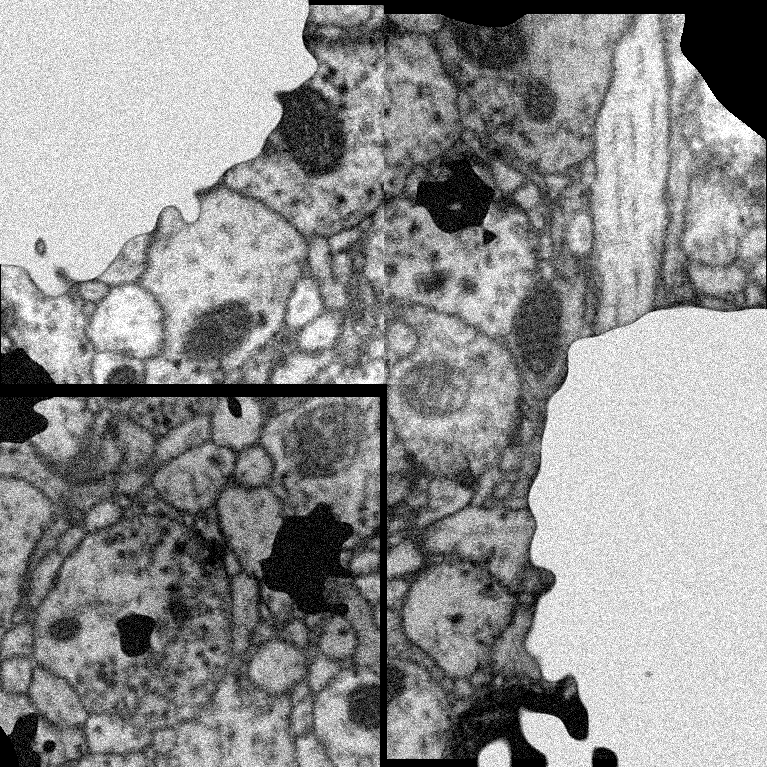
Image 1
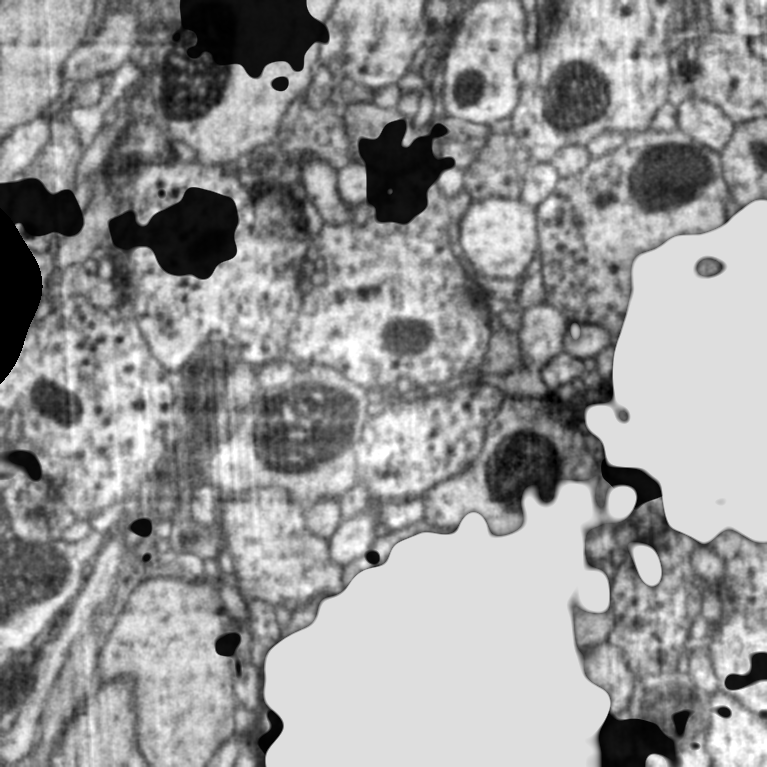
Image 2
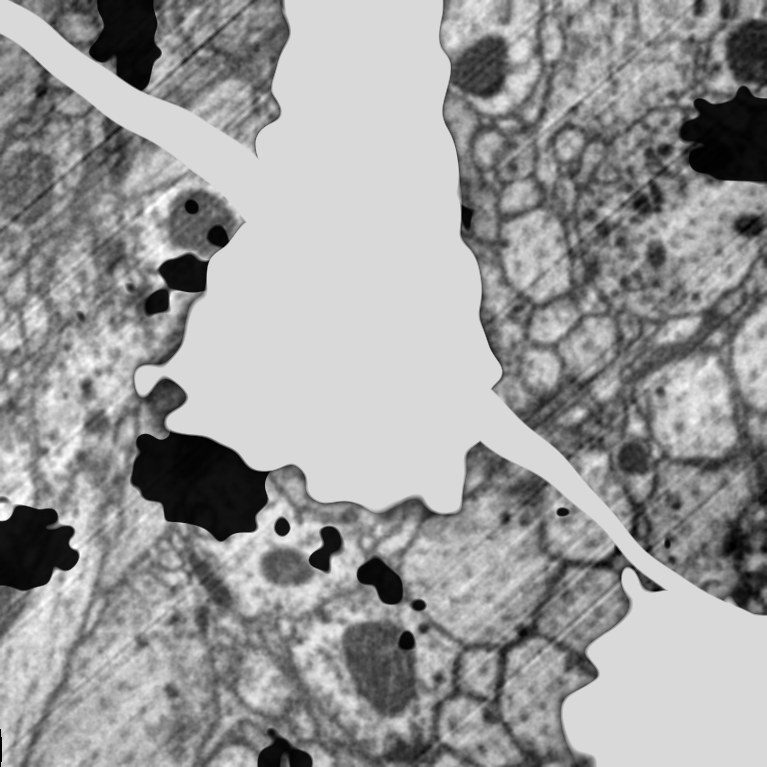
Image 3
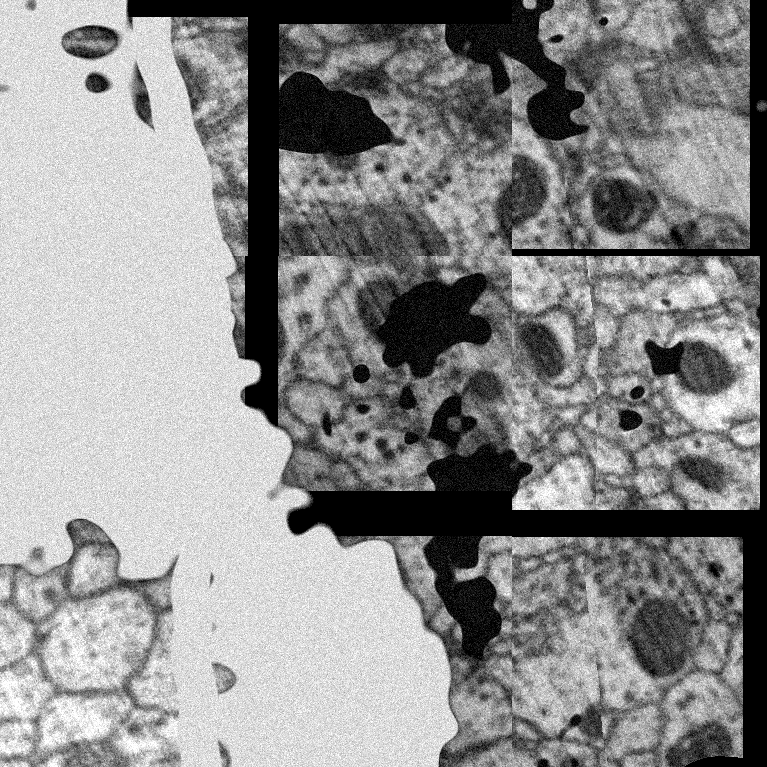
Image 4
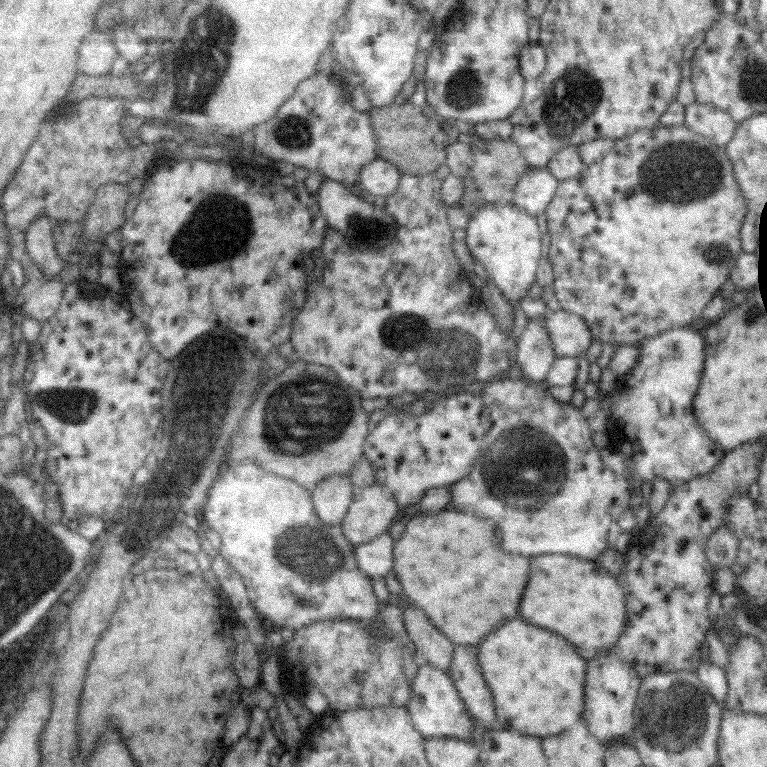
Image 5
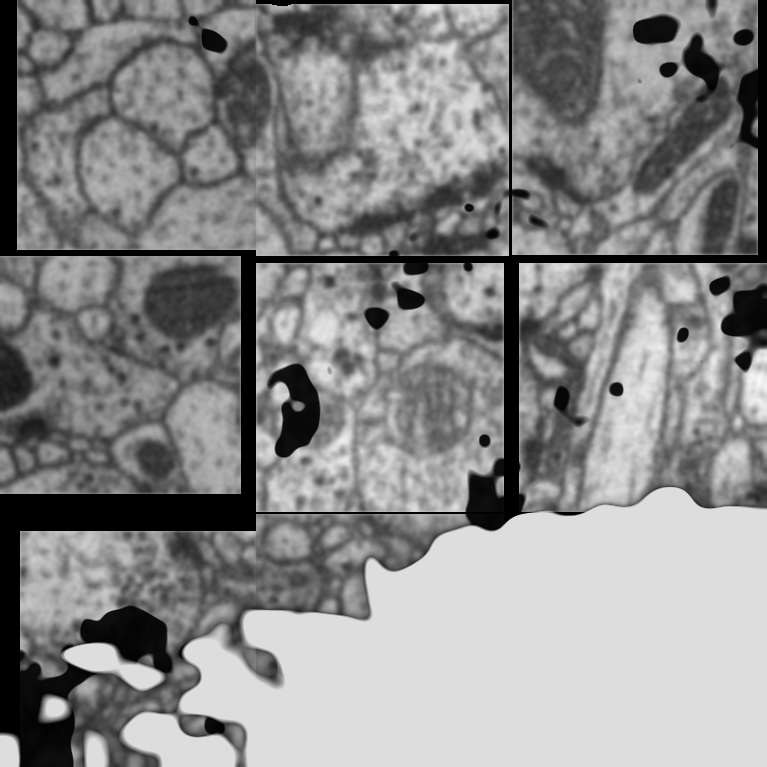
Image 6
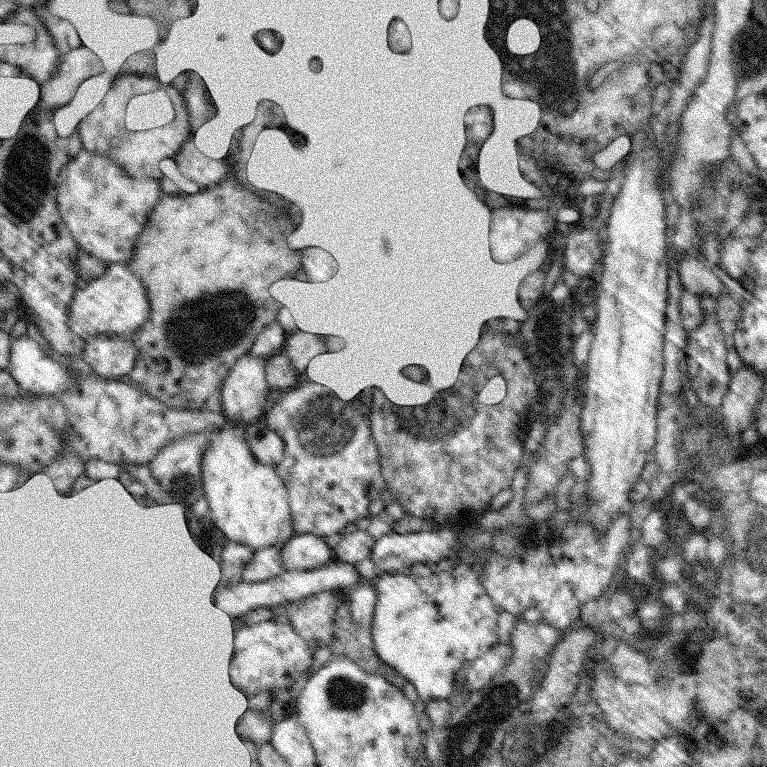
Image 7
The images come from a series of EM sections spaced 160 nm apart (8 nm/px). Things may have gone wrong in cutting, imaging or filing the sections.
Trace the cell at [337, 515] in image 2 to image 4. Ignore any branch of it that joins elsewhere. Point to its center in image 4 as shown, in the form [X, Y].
[325, 358]

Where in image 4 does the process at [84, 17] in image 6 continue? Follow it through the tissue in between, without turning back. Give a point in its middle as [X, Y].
[68, 721]

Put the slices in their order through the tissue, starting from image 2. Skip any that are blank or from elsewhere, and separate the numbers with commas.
2, 5, 4, 3, 1, 7, 6

